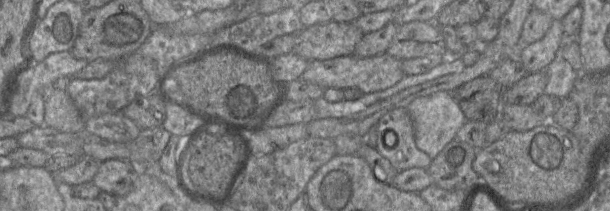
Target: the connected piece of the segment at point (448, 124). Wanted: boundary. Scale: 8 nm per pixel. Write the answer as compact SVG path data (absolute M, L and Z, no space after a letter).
M437 91L417 97L407 106L418 149L432 159L455 139L466 117L452 92Z

